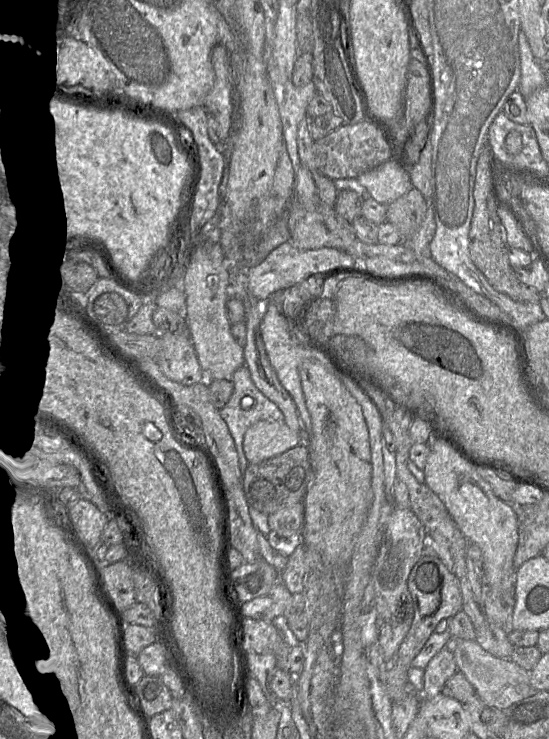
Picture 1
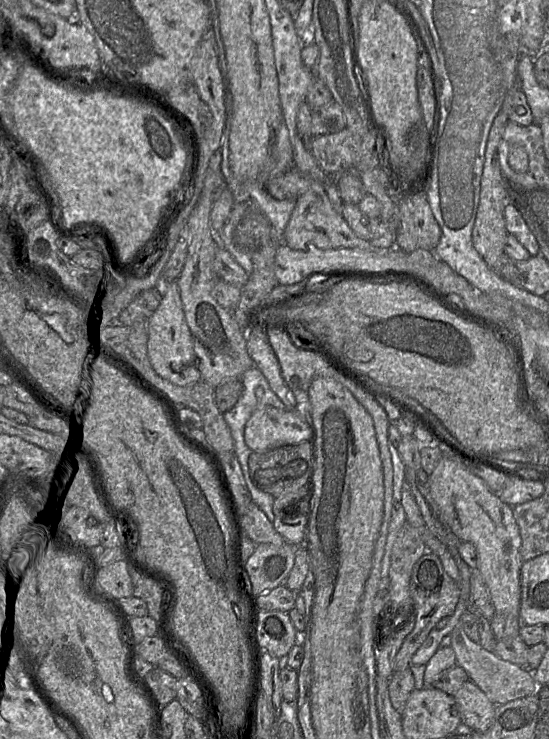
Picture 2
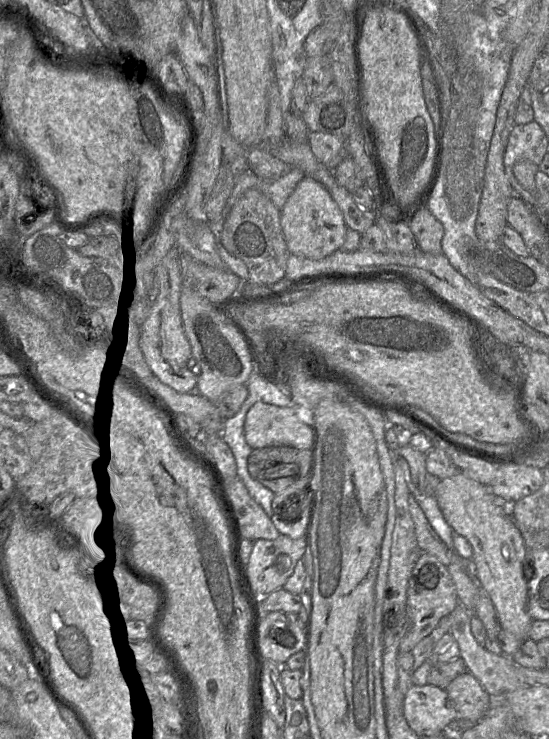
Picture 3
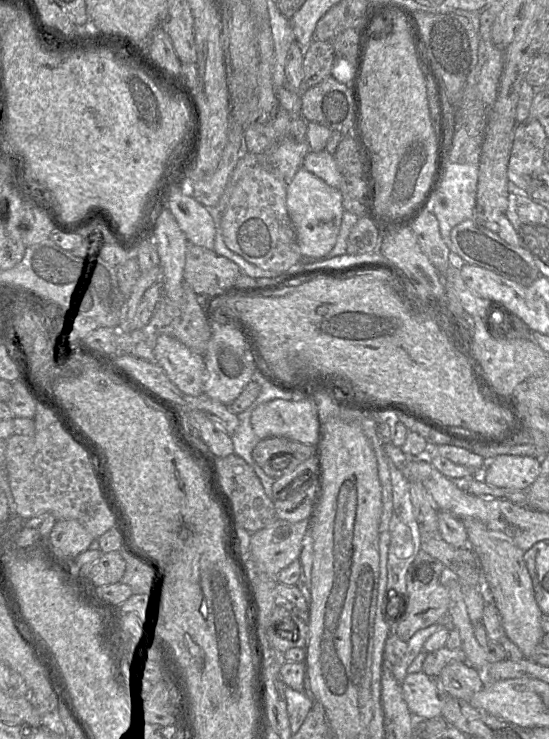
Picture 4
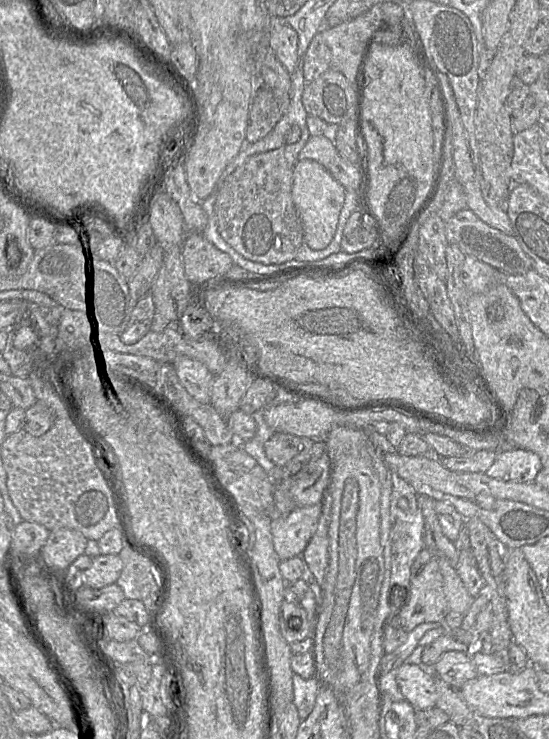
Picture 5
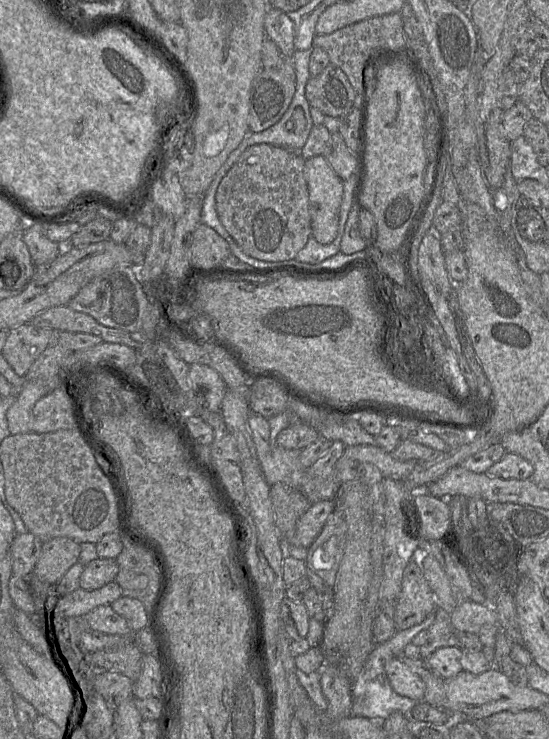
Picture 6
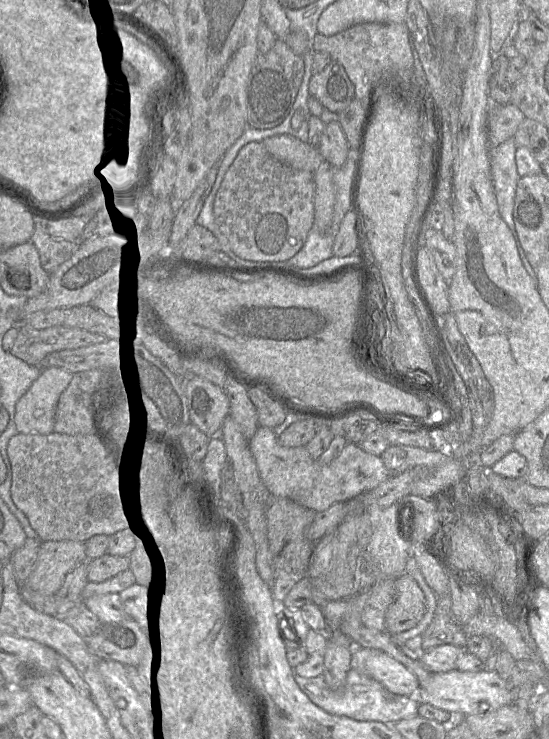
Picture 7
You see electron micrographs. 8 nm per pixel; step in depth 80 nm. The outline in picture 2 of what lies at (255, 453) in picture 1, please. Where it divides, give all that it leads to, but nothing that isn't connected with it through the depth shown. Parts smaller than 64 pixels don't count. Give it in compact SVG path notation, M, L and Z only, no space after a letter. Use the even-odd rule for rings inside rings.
M272 406L257 407L245 424L244 441L251 452L270 450L310 441L311 426L296 410L277 409Z

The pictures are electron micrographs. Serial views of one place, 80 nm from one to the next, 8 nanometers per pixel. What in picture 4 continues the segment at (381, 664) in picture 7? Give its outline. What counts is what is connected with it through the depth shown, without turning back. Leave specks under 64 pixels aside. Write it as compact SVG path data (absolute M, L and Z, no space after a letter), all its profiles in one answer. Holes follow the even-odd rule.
M423 672L410 673L401 682L405 703L415 719L429 719L441 716L449 696L437 679Z

